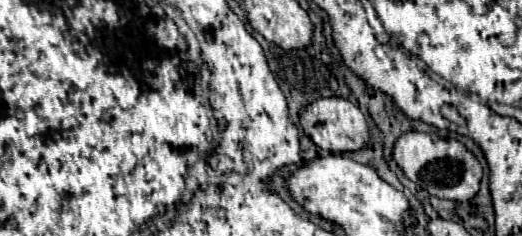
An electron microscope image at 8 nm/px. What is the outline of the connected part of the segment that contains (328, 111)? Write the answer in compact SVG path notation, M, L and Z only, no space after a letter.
M317 98L305 108L305 114L301 116L301 128L303 132L323 150L329 152L351 152L359 150L369 140L367 122L357 106L353 106L345 98Z

